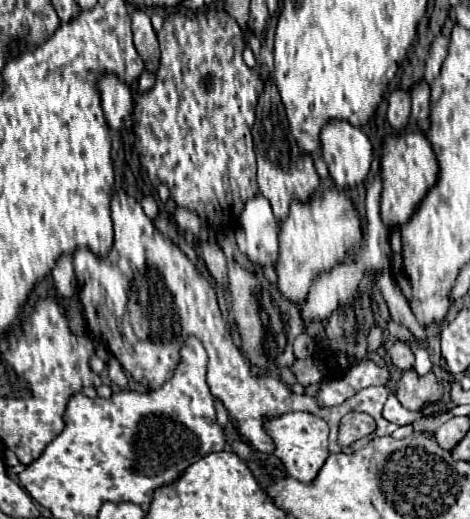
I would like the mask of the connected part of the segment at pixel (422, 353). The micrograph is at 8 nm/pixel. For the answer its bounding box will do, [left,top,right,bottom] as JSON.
[413,346,431,377]

